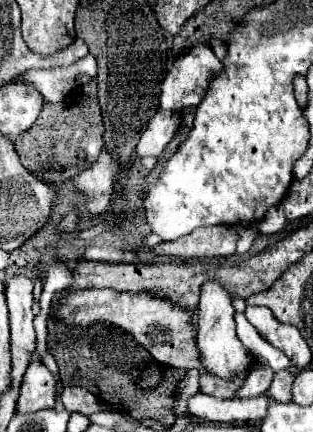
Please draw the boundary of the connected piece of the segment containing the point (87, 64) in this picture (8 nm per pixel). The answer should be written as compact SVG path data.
M88 54L86 58L82 58L82 60L78 62L78 68L80 68L80 72L88 72L90 80L96 78L96 60L94 60L94 56Z

